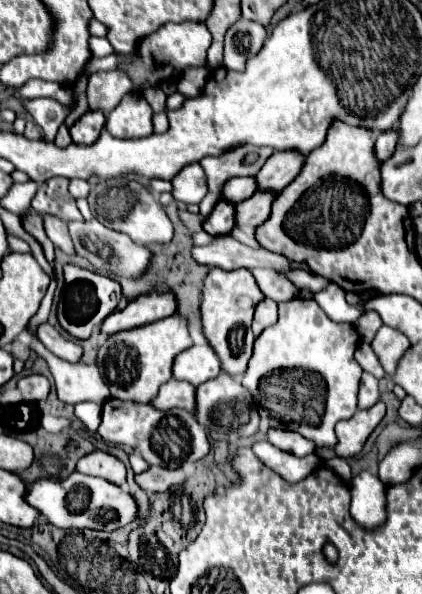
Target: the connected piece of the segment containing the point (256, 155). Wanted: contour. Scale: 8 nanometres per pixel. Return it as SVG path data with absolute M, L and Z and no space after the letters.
M236 147L218 157L206 157L200 165L208 177L208 195L200 203L200 213L208 217L220 199L220 191L224 183L232 177L246 177L256 175L264 161L274 153L272 147Z

